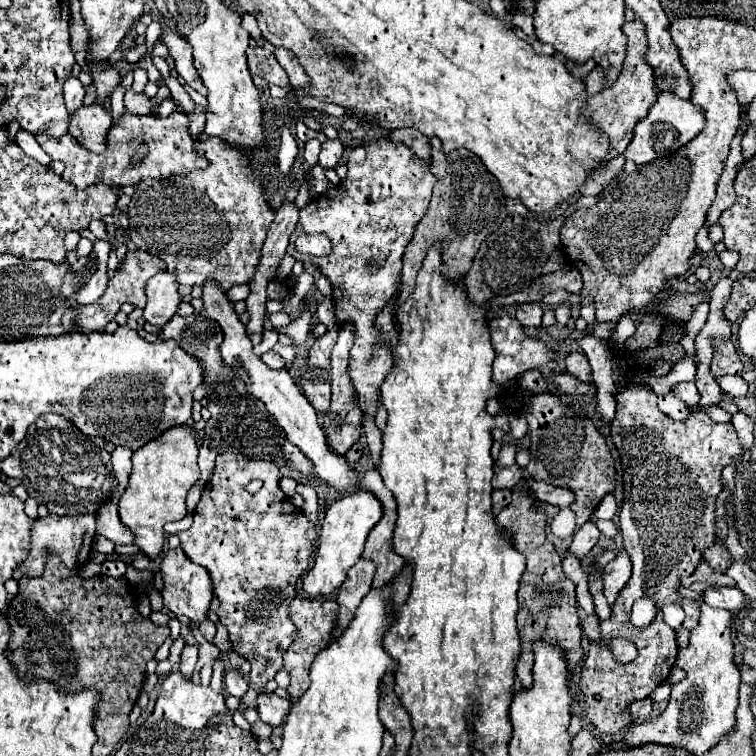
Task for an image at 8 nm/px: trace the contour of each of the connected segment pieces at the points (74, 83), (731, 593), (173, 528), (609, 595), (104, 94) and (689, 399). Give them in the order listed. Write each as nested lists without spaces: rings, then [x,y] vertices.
[[[70,76],[64,82],[64,102],[66,102],[66,108],[68,108],[70,116],[80,108],[82,100],[84,100],[84,88],[82,88],[82,84],[80,84],[78,78]]]
[[[708,588],[702,592],[702,600],[712,608],[724,608],[730,612],[738,612],[746,604],[746,596],[740,588]]]
[[[190,514],[190,517],[189,515],[186,515],[180,521],[165,524],[164,530],[168,535],[178,534],[179,532],[182,532],[190,528],[192,523],[193,523],[193,518],[192,515]]]
[[[626,550],[618,552],[616,558],[604,566],[602,582],[604,582],[604,596],[606,596],[608,604],[616,602],[616,596],[630,580],[630,574],[632,574],[632,564],[630,564],[630,556]]]
[[[106,68],[102,72],[90,72],[90,76],[96,86],[96,104],[104,106],[104,102],[112,96],[114,88],[122,82],[122,76],[116,68]]]
[[[680,382],[680,384],[672,386],[670,394],[680,398],[682,402],[686,402],[690,410],[696,410],[696,404],[700,402],[700,392],[696,388],[696,382]]]

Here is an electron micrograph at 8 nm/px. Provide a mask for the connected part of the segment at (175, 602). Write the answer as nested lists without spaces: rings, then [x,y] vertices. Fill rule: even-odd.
[[[178,546],[178,548],[170,548],[160,564],[160,576],[162,576],[162,582],[164,582],[164,590],[162,590],[162,598],[164,598],[164,606],[172,612],[172,614],[184,614],[188,616],[192,622],[200,624],[206,620],[206,610],[214,598],[214,592],[212,592],[212,584],[210,584],[210,578],[208,578],[208,572],[202,568],[202,566],[196,566],[192,564],[184,550]]]

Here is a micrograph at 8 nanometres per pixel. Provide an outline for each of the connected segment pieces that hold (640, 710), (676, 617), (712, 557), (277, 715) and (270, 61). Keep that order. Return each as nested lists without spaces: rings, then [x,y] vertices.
[[[644,698],[644,700],[638,700],[638,702],[634,702],[632,704],[632,708],[630,708],[630,712],[632,712],[632,716],[634,716],[634,720],[646,720],[648,718],[648,714],[652,712],[652,698]]]
[[[672,603],[666,604],[661,608],[664,621],[677,630],[682,627],[683,621],[685,619],[685,613],[680,605]]]
[[[716,542],[714,548],[708,548],[708,552],[704,552],[704,560],[718,572],[726,572],[728,566],[732,564],[732,558],[730,558],[724,542]]]
[[[260,692],[256,702],[258,702],[256,710],[260,720],[270,726],[280,726],[284,722],[284,716],[288,714],[288,708],[292,706],[292,700],[284,700],[278,698],[276,694],[266,694],[266,692]]]
[[[248,48],[248,68],[252,76],[260,76],[270,84],[276,86],[288,86],[288,76],[282,70],[282,66],[276,62],[276,56],[272,52],[266,52],[264,48]]]

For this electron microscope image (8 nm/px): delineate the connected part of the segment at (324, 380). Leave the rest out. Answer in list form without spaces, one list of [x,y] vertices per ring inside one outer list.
[[[326,330],[320,338],[314,340],[312,348],[308,350],[308,362],[304,366],[304,374],[300,376],[300,386],[304,390],[304,396],[310,400],[310,404],[326,412],[330,404],[330,352],[336,344],[338,330]]]

